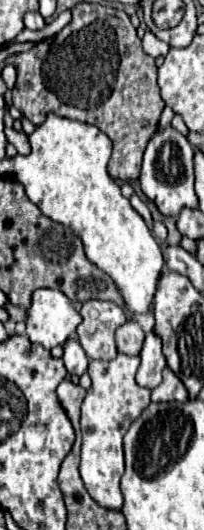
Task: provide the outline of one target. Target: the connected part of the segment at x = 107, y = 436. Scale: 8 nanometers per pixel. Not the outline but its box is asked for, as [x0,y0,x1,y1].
[80,352,150,510]

